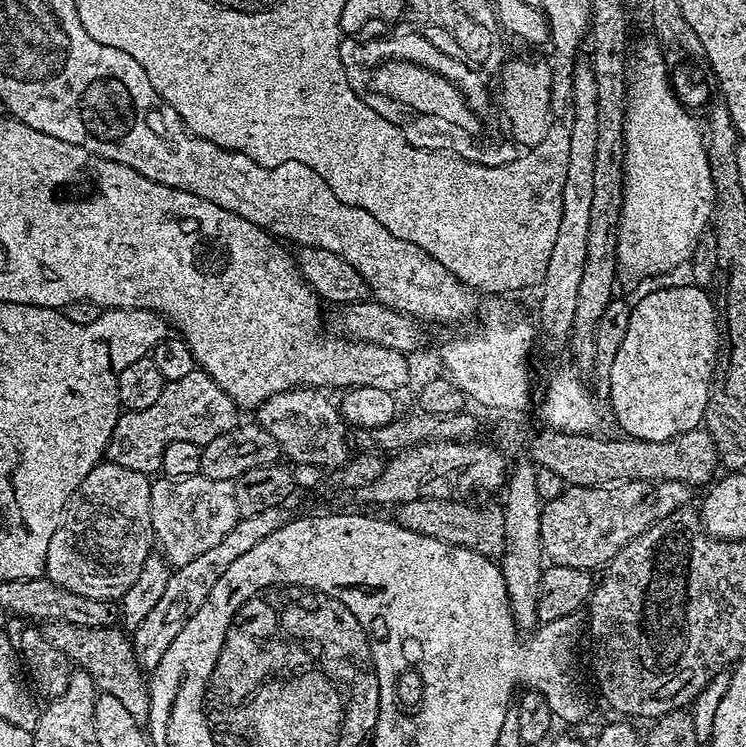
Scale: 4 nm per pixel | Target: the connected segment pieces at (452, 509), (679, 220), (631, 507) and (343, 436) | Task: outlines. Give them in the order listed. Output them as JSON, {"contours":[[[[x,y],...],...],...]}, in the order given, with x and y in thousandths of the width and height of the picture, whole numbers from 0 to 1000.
{"contours":[[[[566,667],[563,671],[544,672],[528,685],[531,700],[544,710],[555,710],[555,715],[566,715],[571,720],[582,720],[587,726],[598,726],[603,731],[614,731],[625,736],[635,736],[655,747],[669,747],[676,742],[674,679],[642,680],[626,668],[588,669],[587,667]]],[[[874,56],[861,60],[858,76],[850,86],[851,80],[839,107],[845,115],[845,142],[850,149],[850,202],[842,238],[839,286],[826,308],[826,363],[835,373],[838,369],[842,375],[863,375],[867,369],[885,369],[910,353],[921,355],[926,349],[928,336],[936,329],[940,313],[949,307],[960,282],[960,256],[940,167],[912,133],[902,129],[883,63]]],[[[834,643],[830,648],[796,653],[757,652],[748,667],[733,671],[724,683],[724,731],[740,755],[769,758],[790,763],[808,762],[836,735],[840,727],[862,711],[870,710],[885,695],[903,688],[912,680],[924,679],[929,655],[914,645],[902,643]]],[[[390,519],[374,525],[342,548],[342,566],[366,582],[387,617],[416,618],[436,629],[457,625],[469,612],[469,573],[456,560],[452,537],[440,530],[444,529],[428,519]]]]}

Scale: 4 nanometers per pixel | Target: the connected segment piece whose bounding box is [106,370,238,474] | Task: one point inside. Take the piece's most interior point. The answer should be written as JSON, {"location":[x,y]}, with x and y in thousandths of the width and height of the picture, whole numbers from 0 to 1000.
{"location":[261,548]}

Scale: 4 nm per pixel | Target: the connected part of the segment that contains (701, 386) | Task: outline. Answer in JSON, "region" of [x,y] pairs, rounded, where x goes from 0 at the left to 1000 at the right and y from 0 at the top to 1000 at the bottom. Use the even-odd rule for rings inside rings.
{"region":[[[926,378],[912,380],[908,386],[879,386],[875,391],[869,391],[858,403],[851,403],[847,419],[845,420],[845,436],[839,436],[839,452],[834,452],[834,463],[828,463],[828,474],[815,490],[815,506],[812,518],[815,518],[815,530],[820,534],[820,552],[826,556],[826,568],[832,573],[838,585],[850,589],[865,589],[866,592],[893,592],[909,581],[920,581],[925,576],[940,572],[946,554],[949,531],[954,527],[957,513],[957,494],[962,487],[962,462],[968,455],[968,444],[962,438],[962,412],[950,399],[948,391],[941,386],[934,386]]]}

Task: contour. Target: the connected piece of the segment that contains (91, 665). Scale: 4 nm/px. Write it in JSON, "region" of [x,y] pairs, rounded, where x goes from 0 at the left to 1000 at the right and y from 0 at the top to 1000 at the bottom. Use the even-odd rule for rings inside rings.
{"region":[[[82,830],[63,831],[56,845],[62,854],[67,854],[67,861],[78,865],[78,870],[83,870],[83,876],[88,876],[103,896],[117,900],[123,906],[138,930],[158,934],[164,945],[169,945],[169,950],[180,956],[182,964],[197,965],[202,948],[201,910],[181,878],[181,867],[170,845],[155,838],[106,841]]]}

